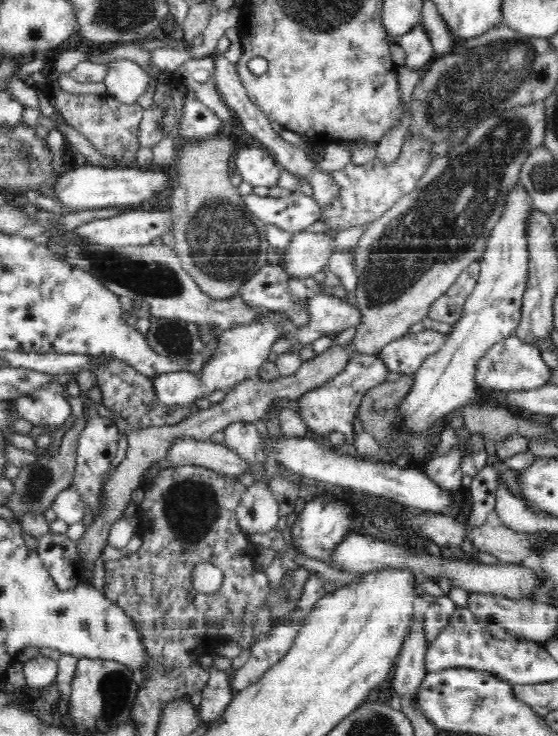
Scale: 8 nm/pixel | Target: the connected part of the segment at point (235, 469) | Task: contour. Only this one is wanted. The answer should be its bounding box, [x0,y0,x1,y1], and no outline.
[165,438,250,478]

